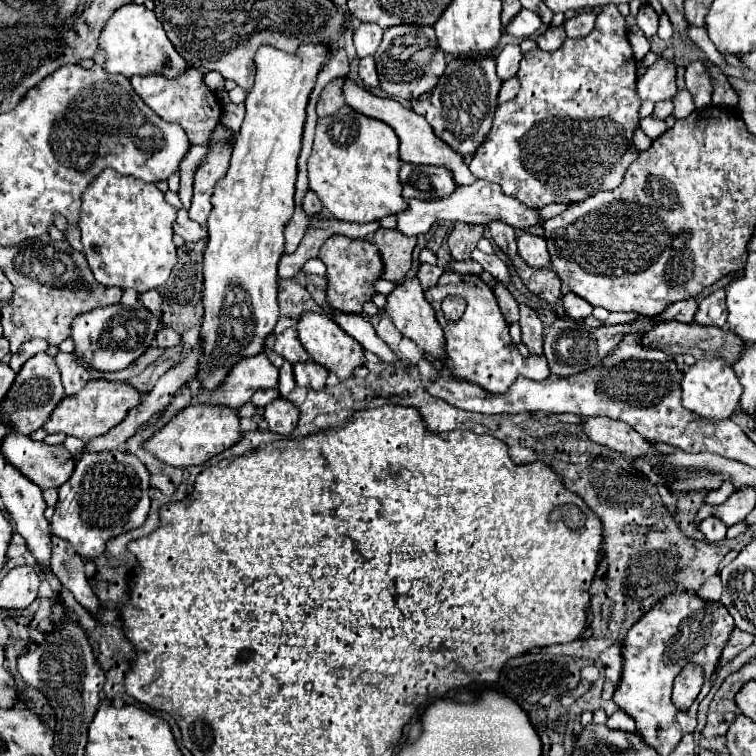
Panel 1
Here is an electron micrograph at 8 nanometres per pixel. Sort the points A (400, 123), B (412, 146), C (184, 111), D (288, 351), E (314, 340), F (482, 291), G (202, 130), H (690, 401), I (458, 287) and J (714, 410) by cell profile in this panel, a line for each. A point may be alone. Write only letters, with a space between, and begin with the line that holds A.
A B
C G
D
E
F I
H J

